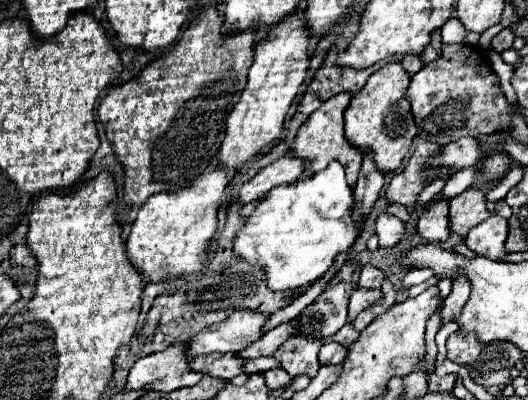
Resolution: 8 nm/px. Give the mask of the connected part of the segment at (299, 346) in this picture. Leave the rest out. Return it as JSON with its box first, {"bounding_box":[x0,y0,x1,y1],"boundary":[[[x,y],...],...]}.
{"bounding_box":[273,335,321,379],"boundary":[[[305,335],[287,339],[275,353],[273,357],[279,361],[279,367],[285,369],[291,379],[299,377],[299,375],[307,375],[309,379],[313,379],[321,367],[317,353],[319,353],[321,341],[319,339],[309,339]]]}

